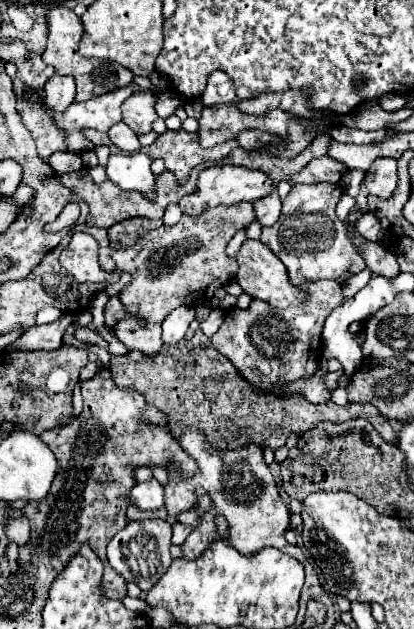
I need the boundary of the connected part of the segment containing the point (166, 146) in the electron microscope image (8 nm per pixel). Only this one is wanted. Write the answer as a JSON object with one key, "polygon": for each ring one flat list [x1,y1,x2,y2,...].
{"polygon":[[182,128,180,130,166,130,156,138,156,158,162,158,166,162,166,168,172,170,178,178,178,182,184,182,188,178,188,172,202,164,212,162,218,158,228,156,234,148,238,148,236,140,228,140,224,144,218,144,210,150,198,146,196,134,188,134]]}

